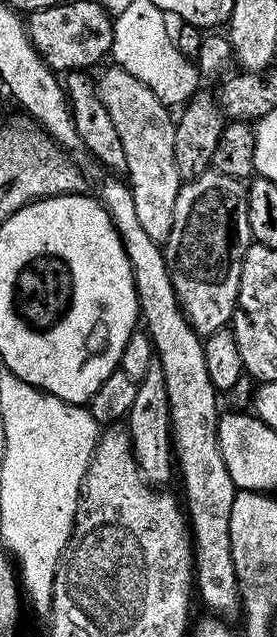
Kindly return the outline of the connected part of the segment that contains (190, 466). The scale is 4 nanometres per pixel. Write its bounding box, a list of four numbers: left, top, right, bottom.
[98,176,242,616]

